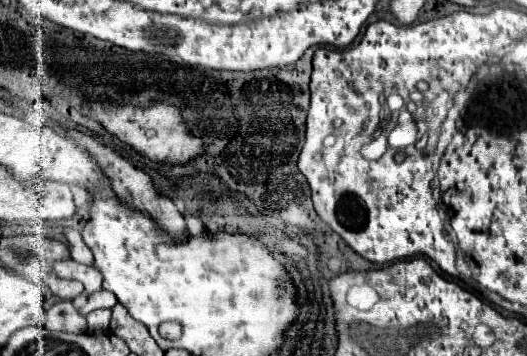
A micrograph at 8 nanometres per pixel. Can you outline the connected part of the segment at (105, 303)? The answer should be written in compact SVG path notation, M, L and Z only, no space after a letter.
M99 290L99 292L95 292L95 294L91 294L91 296L89 296L87 304L81 308L81 314L85 316L85 314L89 314L89 312L97 310L97 308L113 308L115 304L117 304L117 298L115 298L115 294L113 294L113 292Z

